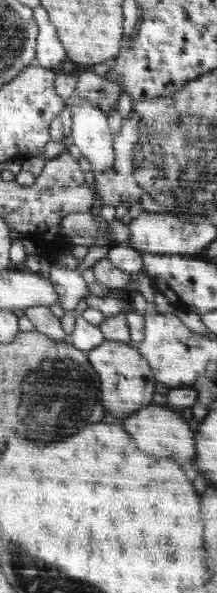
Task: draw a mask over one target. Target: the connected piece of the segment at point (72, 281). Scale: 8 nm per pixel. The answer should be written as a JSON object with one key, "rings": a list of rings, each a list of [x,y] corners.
{"rings":[[[53,262],[49,279],[54,283],[55,290],[59,293],[59,307],[65,313],[73,311],[80,299],[91,294],[77,268],[72,270],[65,266],[56,267]]]}

